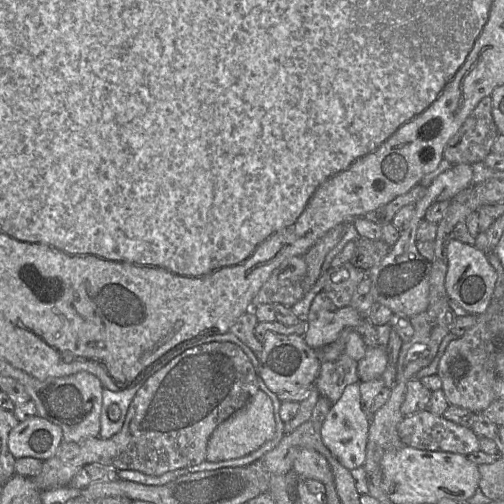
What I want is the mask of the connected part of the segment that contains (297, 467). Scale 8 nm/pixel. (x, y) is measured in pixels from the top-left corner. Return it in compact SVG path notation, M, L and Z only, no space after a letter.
M310 448L300 449L293 462L292 471L304 480L315 479L324 484L334 482L334 475L326 457Z

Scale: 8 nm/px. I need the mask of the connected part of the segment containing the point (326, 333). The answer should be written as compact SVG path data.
M321 291L312 301L303 338L309 347L319 351L334 342L343 329L355 328L362 319L363 316L351 306L336 307Z

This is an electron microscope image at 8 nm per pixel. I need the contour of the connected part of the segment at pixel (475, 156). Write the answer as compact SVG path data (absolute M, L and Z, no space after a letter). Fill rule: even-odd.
M487 96L448 141L443 158L452 165L482 162L490 154L498 135L492 116L492 98Z

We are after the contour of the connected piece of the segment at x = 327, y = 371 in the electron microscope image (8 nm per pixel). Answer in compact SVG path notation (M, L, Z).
M343 353L335 361L321 363L314 385L321 396L325 396L334 404L348 385L360 382L357 367L358 361Z

